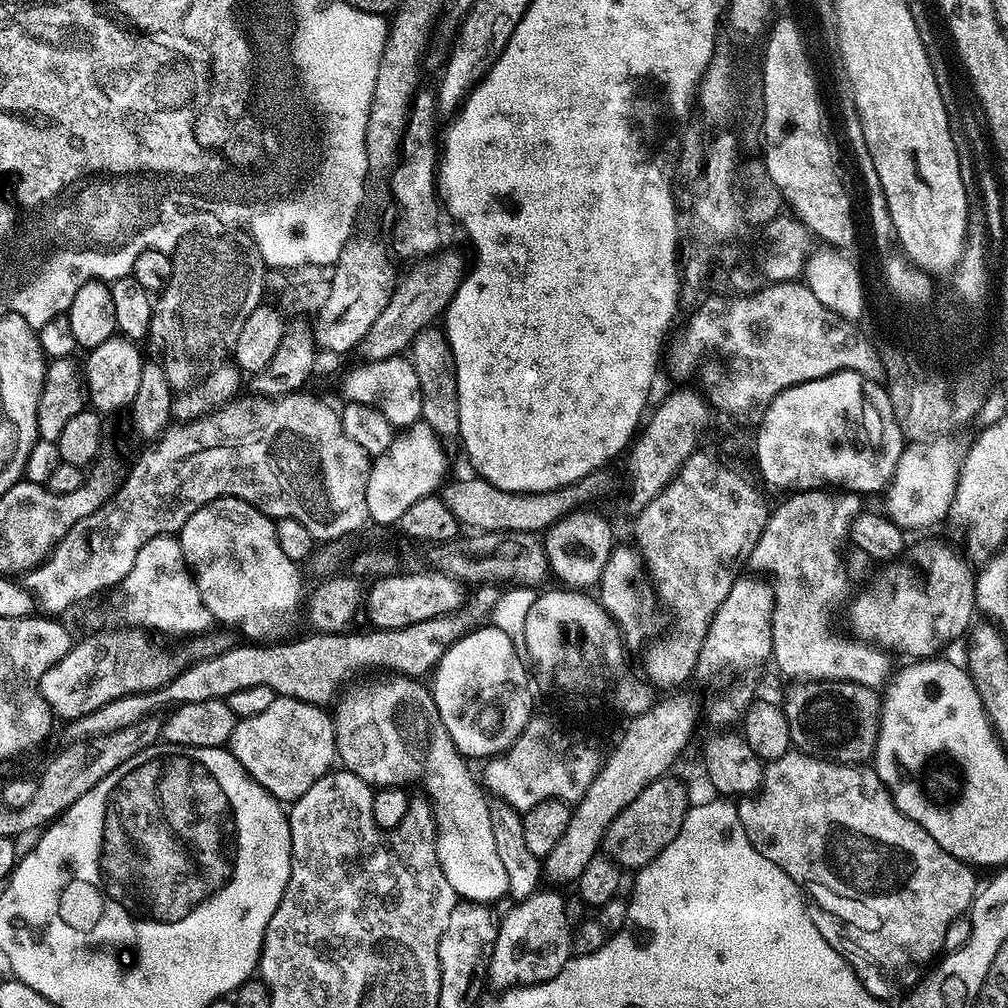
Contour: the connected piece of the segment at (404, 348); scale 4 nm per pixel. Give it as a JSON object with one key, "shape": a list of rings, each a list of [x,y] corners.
{"shape":[[[441,250],[421,259],[417,264],[420,265],[410,269],[405,276],[403,273],[402,279],[392,289],[390,302],[386,302],[386,310],[378,314],[374,326],[370,326],[366,338],[360,344],[358,352],[364,360],[385,360],[407,353],[416,335],[433,327],[443,317],[448,304],[466,277],[464,260],[456,252]]]}

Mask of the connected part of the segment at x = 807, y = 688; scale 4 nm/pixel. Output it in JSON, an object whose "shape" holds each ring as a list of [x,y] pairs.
{"shape":[[[842,680],[792,682],[789,685],[788,693],[782,699],[782,707],[790,726],[790,738],[799,751],[815,754],[826,760],[835,760],[839,764],[864,764],[875,757],[876,743],[880,737],[882,707],[882,696],[877,689]]]}

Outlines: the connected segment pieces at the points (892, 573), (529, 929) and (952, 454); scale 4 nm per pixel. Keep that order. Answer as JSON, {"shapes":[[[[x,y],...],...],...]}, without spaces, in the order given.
{"shapes":[[[[928,540],[925,544],[916,544],[912,548],[912,564],[888,562],[880,573],[873,575],[852,600],[848,608],[848,624],[861,641],[881,650],[905,652],[908,658],[932,658],[947,646],[951,640],[963,637],[973,623],[972,612],[976,606],[976,577],[971,568],[954,549],[940,540]]],[[[537,890],[525,900],[517,900],[505,916],[499,921],[500,929],[494,946],[492,961],[488,967],[488,979],[491,987],[507,990],[509,988],[529,988],[531,984],[541,984],[554,978],[572,959],[572,933],[574,928],[566,922],[565,897],[556,892]]],[[[938,436],[927,441],[909,443],[899,456],[898,466],[889,484],[886,498],[886,516],[902,530],[918,530],[942,521],[951,513],[956,496],[957,479],[963,464],[963,447],[952,436]]]]}

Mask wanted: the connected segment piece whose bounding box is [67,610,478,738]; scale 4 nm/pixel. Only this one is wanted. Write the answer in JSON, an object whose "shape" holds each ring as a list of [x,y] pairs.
{"shape":[[[468,611],[426,618],[426,622],[401,628],[373,627],[372,632],[316,632],[301,640],[288,640],[285,644],[243,642],[237,648],[225,647],[189,663],[169,684],[158,690],[114,698],[114,702],[106,702],[106,706],[86,714],[80,720],[71,721],[67,725],[69,737],[100,736],[120,730],[122,726],[132,726],[144,716],[157,713],[160,710],[158,708],[167,709],[169,706],[190,702],[227,700],[229,696],[238,694],[238,690],[250,690],[254,686],[266,686],[274,690],[277,696],[289,696],[307,704],[328,706],[345,687],[344,682],[356,671],[362,672],[366,668],[389,668],[392,674],[424,678],[424,675],[427,677],[435,669],[456,640],[462,639],[477,627],[475,614]]]}

